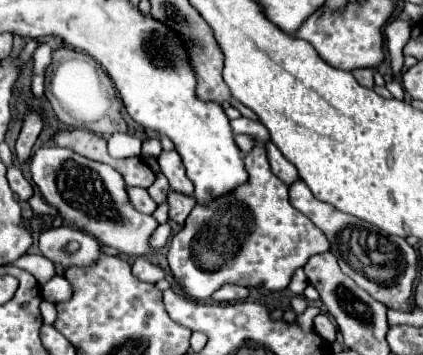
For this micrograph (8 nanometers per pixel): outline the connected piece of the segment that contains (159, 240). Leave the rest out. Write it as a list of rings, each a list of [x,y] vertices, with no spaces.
[[[161,224],[161,226],[153,232],[151,242],[153,242],[157,248],[161,248],[161,246],[165,246],[165,244],[169,242],[169,238],[171,238],[171,226],[169,226],[169,224]]]

